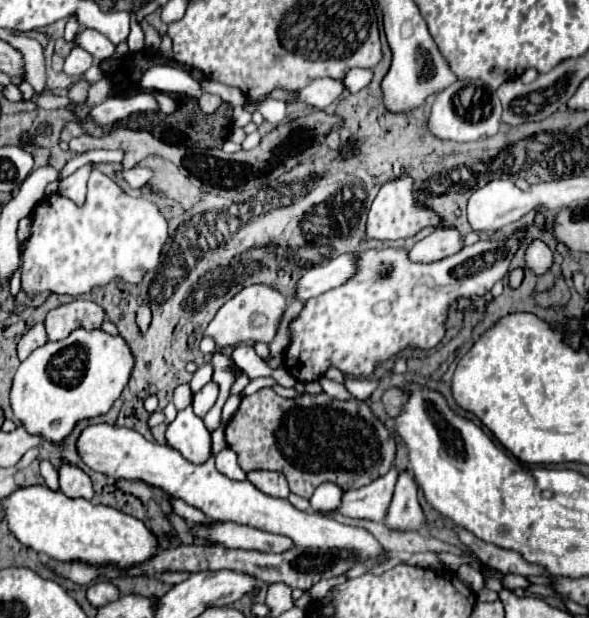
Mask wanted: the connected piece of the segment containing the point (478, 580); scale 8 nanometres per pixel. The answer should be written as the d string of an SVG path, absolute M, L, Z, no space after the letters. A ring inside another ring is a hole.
M462 563L458 569L458 577L472 589L472 591L480 591L484 587L484 577L480 571L476 571L474 567L470 567L468 563Z

